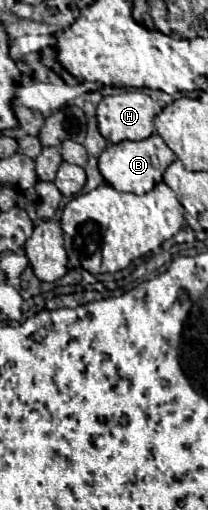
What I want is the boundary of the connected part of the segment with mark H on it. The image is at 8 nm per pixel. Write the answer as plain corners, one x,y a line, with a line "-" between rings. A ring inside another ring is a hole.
144,92
104,96
98,104
100,134
118,144
122,140
144,140
154,134
154,116
162,106

